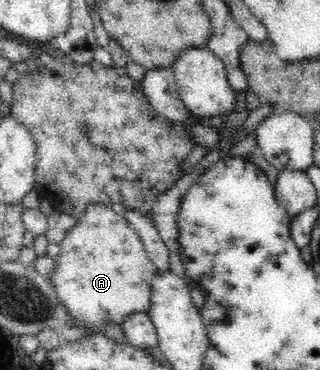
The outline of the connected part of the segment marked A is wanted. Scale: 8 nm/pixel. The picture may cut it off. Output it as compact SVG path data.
M88 204L84 216L66 233L60 246L56 270L54 274L47 276L47 280L54 285L55 296L65 306L75 324L87 330L96 330L98 326L104 326L108 322L121 324L131 314L147 313L150 310L151 282L158 268L147 255L133 226L124 216L116 214L111 206Z

